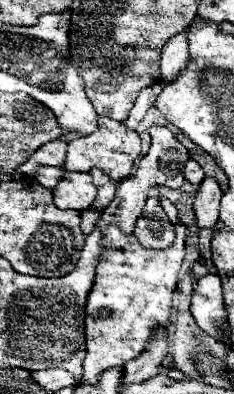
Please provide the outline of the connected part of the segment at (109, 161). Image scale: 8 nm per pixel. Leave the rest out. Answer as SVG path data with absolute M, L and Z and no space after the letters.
M99 116L97 118L97 130L85 138L79 140L71 140L69 148L67 148L67 160L65 166L61 168L49 168L49 166L37 166L35 168L35 180L43 186L43 188L55 188L59 178L65 172L89 172L91 168L101 168L105 170L105 174L109 174L109 178L117 184L125 178L129 178L131 168L137 160L137 156L141 154L141 138L137 132L129 130L123 122L115 122L107 116Z

